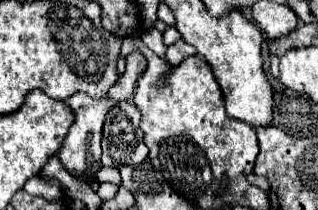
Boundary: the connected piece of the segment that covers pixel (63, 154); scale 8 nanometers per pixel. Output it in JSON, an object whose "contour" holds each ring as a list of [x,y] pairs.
{"contour":[[[75,93],[73,97],[67,99],[67,105],[71,107],[75,119],[69,127],[69,133],[61,145],[61,149],[55,153],[55,157],[61,161],[61,165],[65,167],[65,171],[77,179],[87,181],[89,185],[93,181],[97,181],[97,171],[103,167],[101,165],[101,135],[103,135],[103,121],[107,111],[115,105],[117,101],[111,99],[91,99],[85,93]]]}

